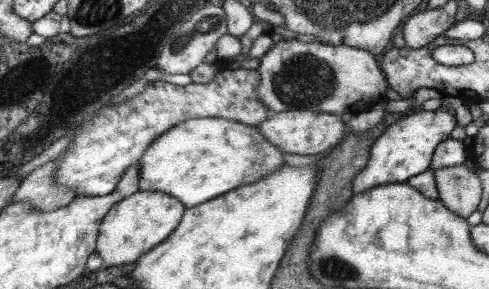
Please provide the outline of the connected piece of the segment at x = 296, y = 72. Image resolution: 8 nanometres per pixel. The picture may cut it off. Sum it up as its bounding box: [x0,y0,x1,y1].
[257,39,387,115]

